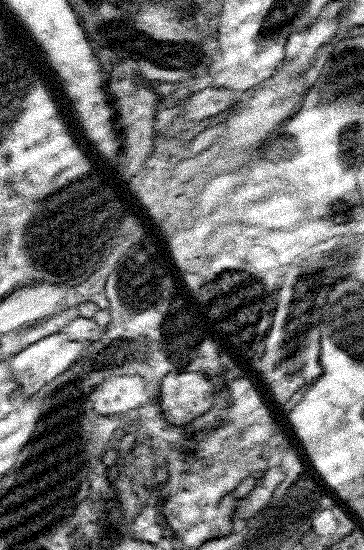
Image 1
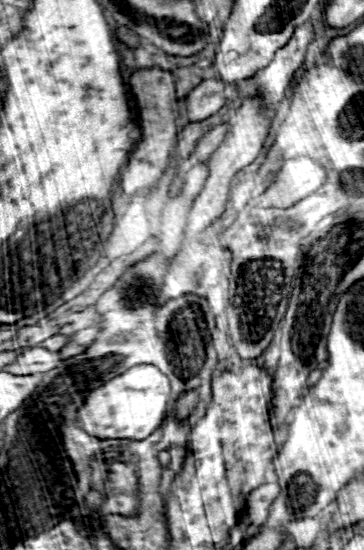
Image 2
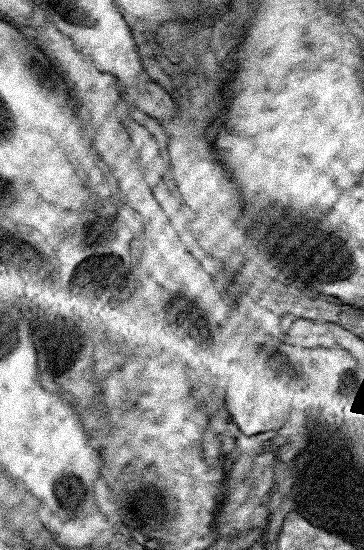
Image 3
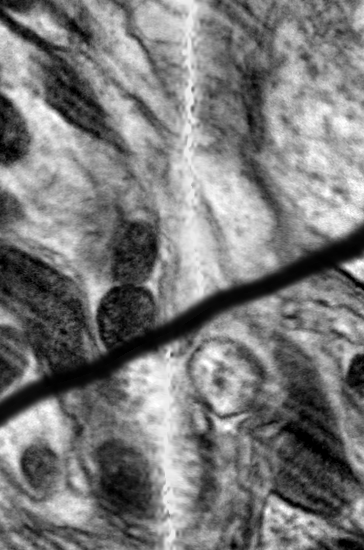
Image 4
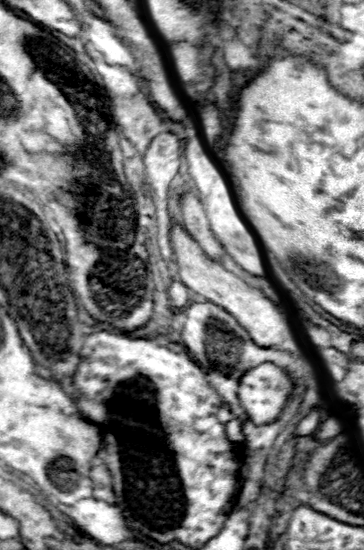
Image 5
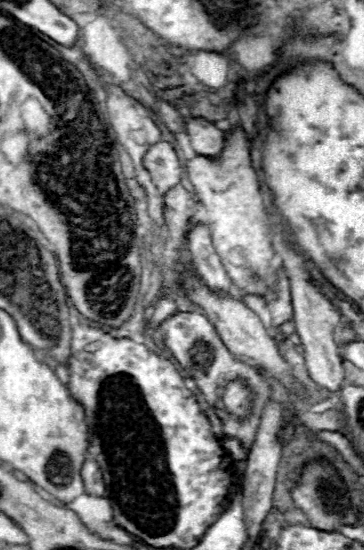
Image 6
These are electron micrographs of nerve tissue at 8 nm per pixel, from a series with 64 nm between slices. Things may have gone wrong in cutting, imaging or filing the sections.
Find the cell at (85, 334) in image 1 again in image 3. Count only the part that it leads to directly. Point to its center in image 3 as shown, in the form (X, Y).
(306, 334)

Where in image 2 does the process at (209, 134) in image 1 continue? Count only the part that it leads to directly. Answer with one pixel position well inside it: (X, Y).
(206, 145)

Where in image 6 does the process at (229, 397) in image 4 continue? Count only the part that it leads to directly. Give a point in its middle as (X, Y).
(236, 398)

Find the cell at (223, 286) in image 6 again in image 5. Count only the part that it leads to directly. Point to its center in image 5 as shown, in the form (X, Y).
(194, 219)

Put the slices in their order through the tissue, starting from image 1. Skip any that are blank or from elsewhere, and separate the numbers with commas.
1, 2, 3, 4, 5, 6

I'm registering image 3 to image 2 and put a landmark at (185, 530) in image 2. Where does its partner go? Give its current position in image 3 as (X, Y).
(194, 522)

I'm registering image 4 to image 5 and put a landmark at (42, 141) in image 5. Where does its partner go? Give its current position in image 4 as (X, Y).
(42, 182)

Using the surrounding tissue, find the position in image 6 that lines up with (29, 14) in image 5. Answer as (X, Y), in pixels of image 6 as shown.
(13, 16)

